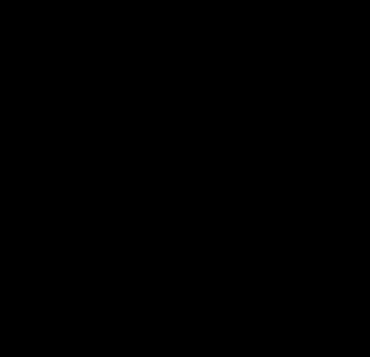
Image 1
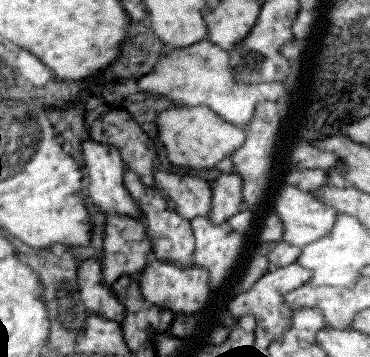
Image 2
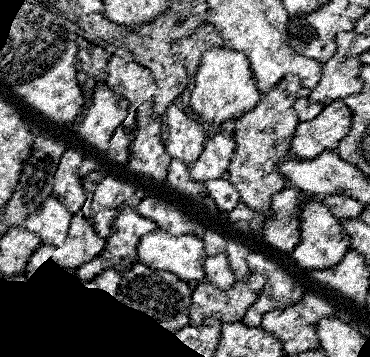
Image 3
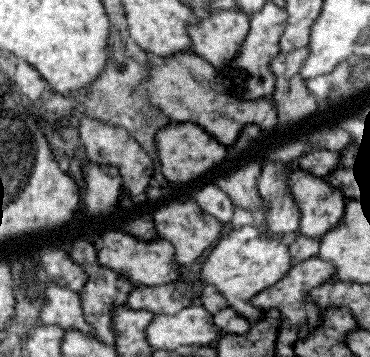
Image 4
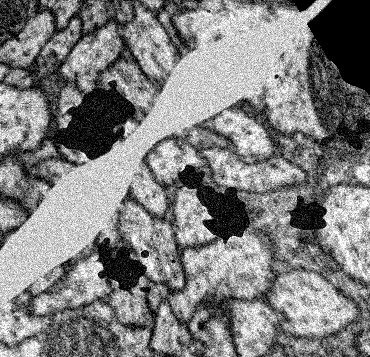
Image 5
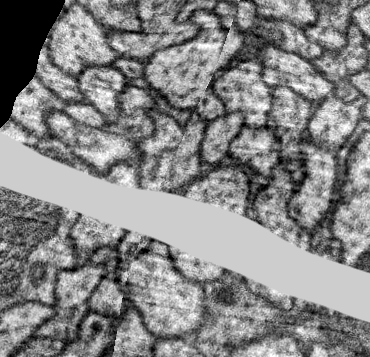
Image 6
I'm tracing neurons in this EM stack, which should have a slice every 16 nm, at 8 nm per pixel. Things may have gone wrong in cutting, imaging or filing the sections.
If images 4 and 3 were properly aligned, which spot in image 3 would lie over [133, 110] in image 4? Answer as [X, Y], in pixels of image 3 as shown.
[169, 62]

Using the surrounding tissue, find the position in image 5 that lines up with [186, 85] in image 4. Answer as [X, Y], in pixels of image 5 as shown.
[243, 263]

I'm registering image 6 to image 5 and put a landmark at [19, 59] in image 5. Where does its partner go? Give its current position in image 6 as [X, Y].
[264, 2]

